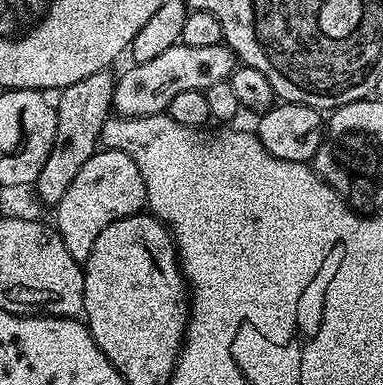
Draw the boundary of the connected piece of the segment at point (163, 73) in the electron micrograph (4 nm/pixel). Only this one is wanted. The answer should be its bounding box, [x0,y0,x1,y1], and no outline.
[113,43,236,117]

